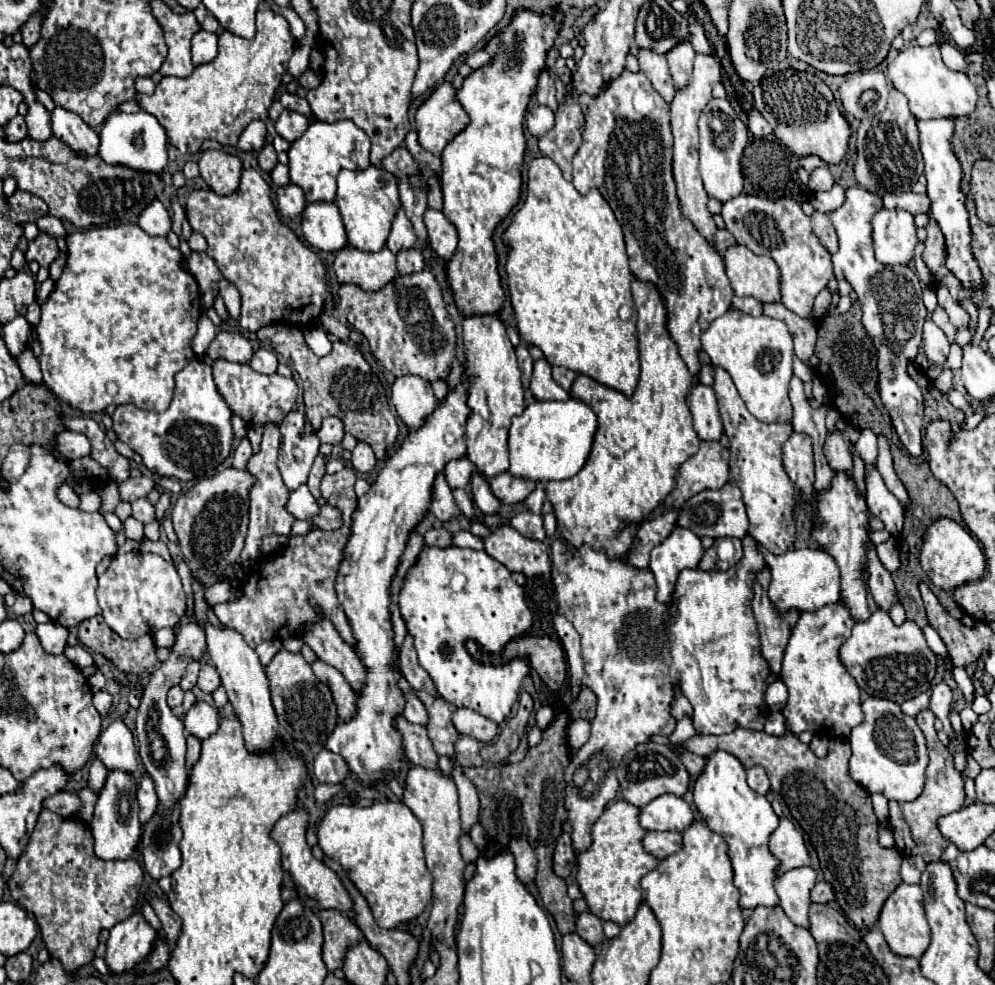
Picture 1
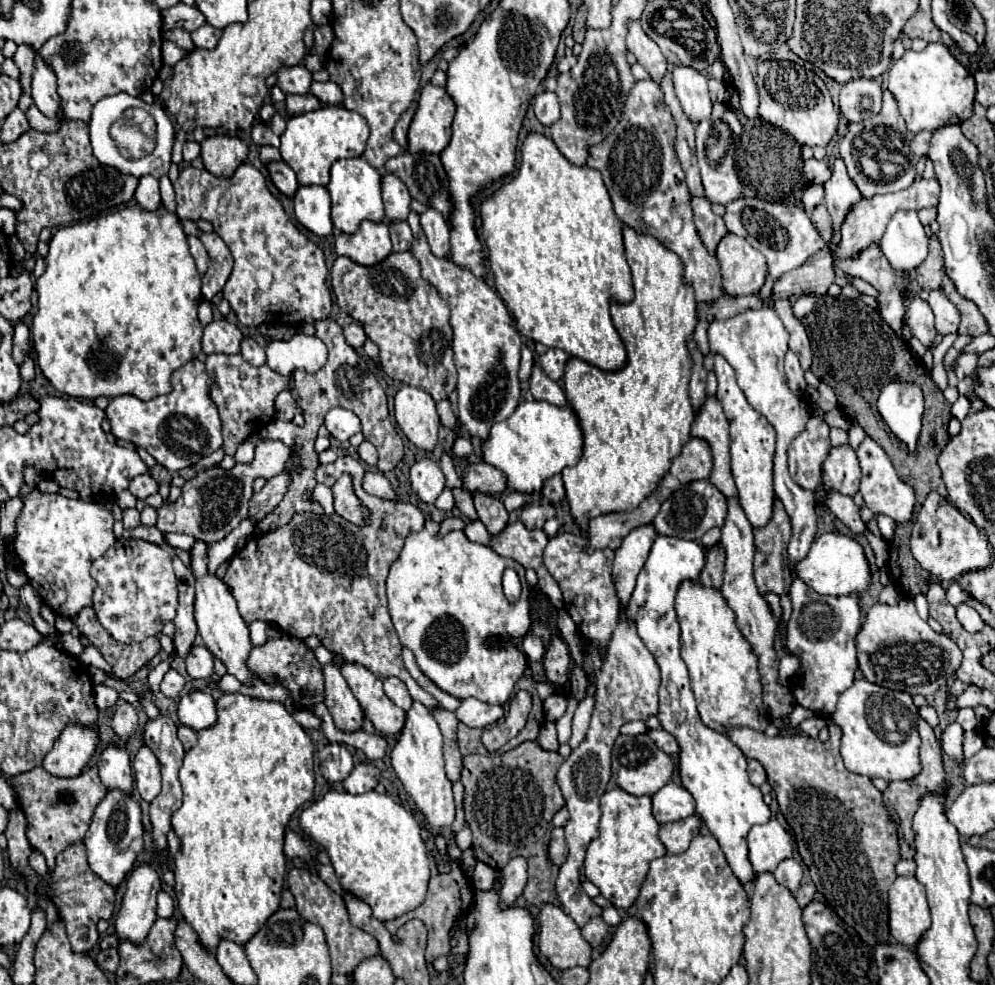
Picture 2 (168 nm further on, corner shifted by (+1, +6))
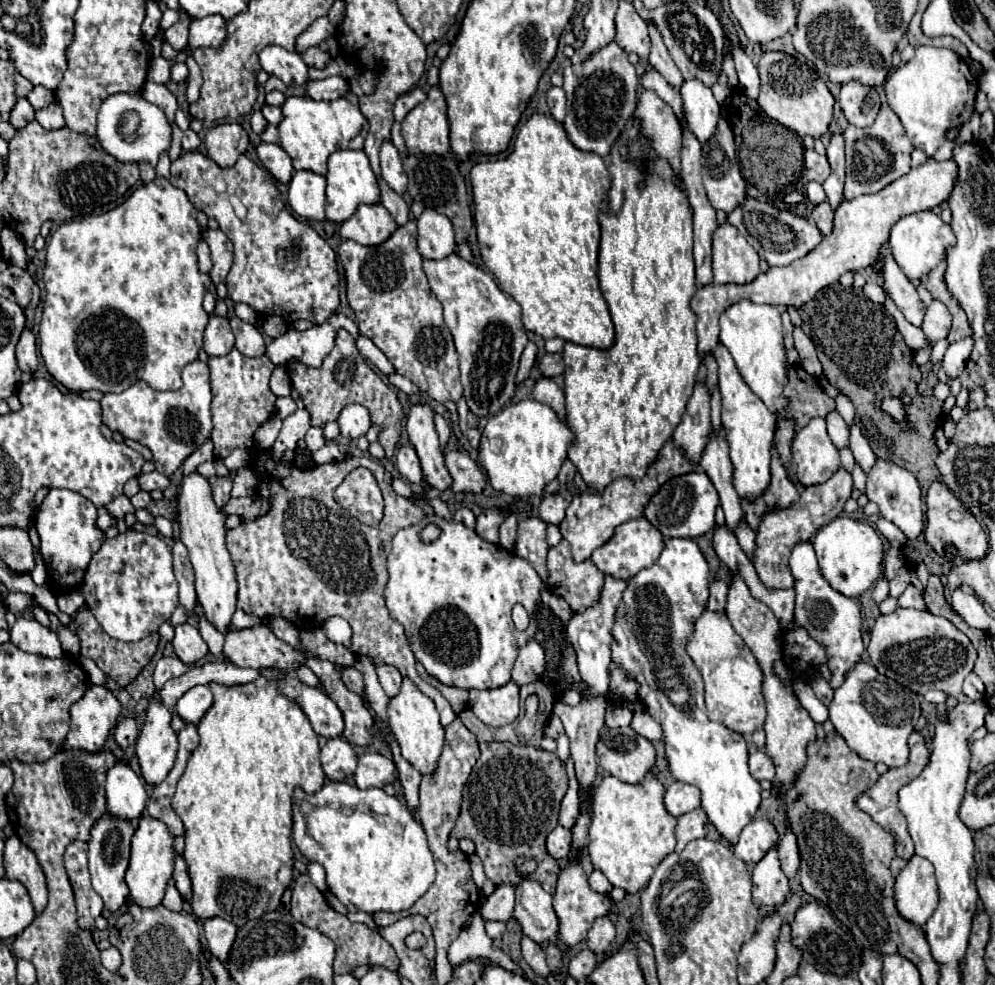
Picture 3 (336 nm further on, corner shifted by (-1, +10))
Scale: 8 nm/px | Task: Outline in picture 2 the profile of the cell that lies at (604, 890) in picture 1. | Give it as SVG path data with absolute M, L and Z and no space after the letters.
M620 787L606 791L600 797L600 835L588 845L584 861L584 877L600 889L616 909L628 909L640 891L648 865L656 857L664 857L666 849L658 839L658 823L652 817L650 797L634 797Z

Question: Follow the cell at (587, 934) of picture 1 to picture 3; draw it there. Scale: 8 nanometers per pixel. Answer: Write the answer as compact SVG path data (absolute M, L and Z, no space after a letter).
M600 917L594 921L592 929L588 931L588 949L594 953L608 953L612 949L612 941L616 937L616 929L608 917Z

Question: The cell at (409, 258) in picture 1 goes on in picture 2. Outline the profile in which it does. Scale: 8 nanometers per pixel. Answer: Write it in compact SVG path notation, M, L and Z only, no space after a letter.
M406 221L390 225L390 237L392 237L394 253L402 253L402 251L410 251L412 249L412 231L410 231Z

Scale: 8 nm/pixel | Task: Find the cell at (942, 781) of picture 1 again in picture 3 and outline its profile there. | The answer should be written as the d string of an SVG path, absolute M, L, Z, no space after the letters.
M916 731L908 737L908 747L910 747L910 759L908 759L908 763L906 763L904 767L892 767L892 769L888 769L884 775L880 775L880 779L878 779L868 791L864 791L864 793L856 799L856 807L858 807L860 811L868 813L874 821L878 821L878 823L882 823L884 827L888 827L888 831L890 831L890 833L894 835L894 839L896 839L896 855L902 857L902 859L910 859L910 857L914 855L914 843L912 843L912 837L910 837L910 833L908 833L906 821L904 821L904 817L902 817L902 813L898 811L898 805L896 805L896 803L898 803L898 791L900 791L902 785L910 783L912 779L916 779L916 777L920 775L922 767L928 763L928 757L930 757L930 749L926 747L922 735L918 735Z

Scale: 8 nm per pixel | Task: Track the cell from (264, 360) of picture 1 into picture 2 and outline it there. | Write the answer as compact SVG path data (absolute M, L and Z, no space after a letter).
M246 337L246 339L242 341L242 351L240 351L240 355L242 355L250 365L254 365L254 367L266 365L266 351L264 351L264 347L260 347L252 337Z

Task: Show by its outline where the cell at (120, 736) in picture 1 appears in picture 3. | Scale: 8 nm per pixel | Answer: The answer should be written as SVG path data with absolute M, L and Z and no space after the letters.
M118 763L108 771L106 799L108 813L112 817L136 821L146 807L148 795L144 789L144 781L128 765Z

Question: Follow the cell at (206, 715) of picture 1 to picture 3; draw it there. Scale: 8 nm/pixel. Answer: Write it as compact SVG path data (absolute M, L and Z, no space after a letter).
M196 685L192 689L188 689L188 693L184 693L180 697L180 701L176 703L176 713L192 725L198 725L198 721L206 715L206 711L212 705L212 691L206 685Z

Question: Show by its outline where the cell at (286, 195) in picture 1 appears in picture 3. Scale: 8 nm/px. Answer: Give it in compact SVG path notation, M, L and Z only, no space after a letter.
M260 143L256 147L258 159L262 161L262 165L274 175L276 181L280 183L288 183L292 179L294 167L292 167L292 159L288 157L288 153L274 143Z

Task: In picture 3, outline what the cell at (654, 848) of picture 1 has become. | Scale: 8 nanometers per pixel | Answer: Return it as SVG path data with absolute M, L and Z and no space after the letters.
M694 809L682 815L676 825L676 839L678 839L676 853L680 853L690 841L706 837L706 823L708 823L708 817L704 809Z

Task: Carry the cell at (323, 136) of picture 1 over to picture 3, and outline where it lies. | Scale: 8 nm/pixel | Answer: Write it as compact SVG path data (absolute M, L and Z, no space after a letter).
M288 97L280 109L284 115L280 125L278 125L280 145L290 155L294 169L308 169L308 171L314 171L318 175L326 175L326 159L330 157L330 153L334 153L340 147L348 147L348 143L362 131L362 127L366 127L366 131L368 131L368 121L360 113L358 105L352 105L344 97L334 99L334 101L314 101L310 97Z

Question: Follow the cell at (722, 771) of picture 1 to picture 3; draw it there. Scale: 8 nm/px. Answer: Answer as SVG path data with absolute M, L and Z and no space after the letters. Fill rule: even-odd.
M666 539L666 547L660 553L658 561L650 569L642 569L636 577L628 581L628 587L622 593L622 601L616 609L616 641L612 643L614 649L614 663L624 669L626 677L634 677L640 685L640 701L650 717L654 717L662 727L662 743L668 759L668 767L674 779L686 781L696 785L702 791L702 807L708 813L710 823L718 829L718 833L736 843L740 831L752 821L758 805L760 805L760 785L748 771L748 743L746 739L728 729L726 725L714 723L706 715L704 707L704 683L702 677L686 653L686 643L694 633L694 621L706 611L708 603L708 585L710 585L710 569L700 551L700 547L692 539ZM684 689L688 699L676 699L674 693Z

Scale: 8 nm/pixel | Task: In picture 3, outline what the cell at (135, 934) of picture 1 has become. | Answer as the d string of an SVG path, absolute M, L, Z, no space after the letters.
M140 817L132 835L132 859L126 871L126 883L130 887L130 899L134 899L140 907L156 907L162 903L164 889L172 877L174 865L174 835L170 833L164 821L154 817Z

